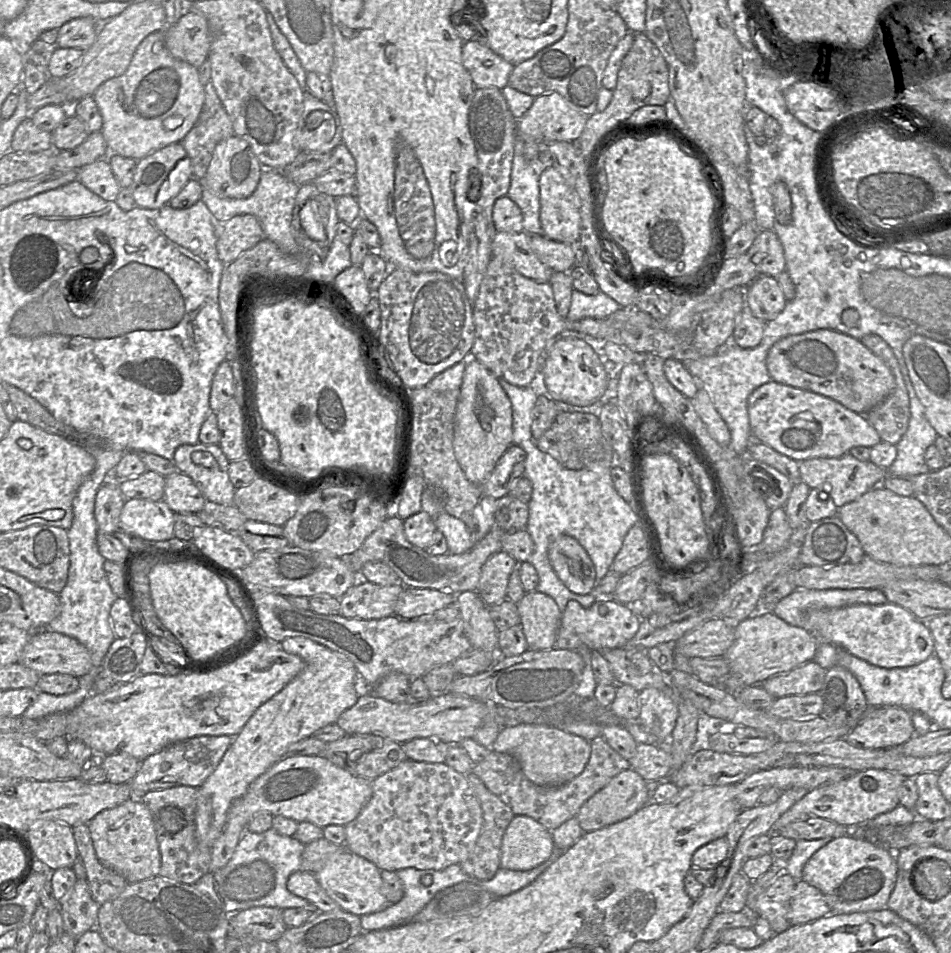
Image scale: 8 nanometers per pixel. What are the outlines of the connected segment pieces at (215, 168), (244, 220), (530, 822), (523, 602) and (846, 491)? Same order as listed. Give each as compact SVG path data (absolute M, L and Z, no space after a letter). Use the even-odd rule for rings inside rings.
M233 135L216 145L206 174L200 181L204 190L208 190L219 198L241 199L254 192L263 169L264 167L253 153L250 145L245 140Z
M241 214L216 222L216 237L218 257L226 265L264 239L264 233L255 216Z
M515 815L502 839L500 867L531 870L547 861L554 849L551 831L528 816Z
M537 590L526 592L517 603L528 648L549 650L556 645L562 612L556 601Z
M847 453L840 457L819 457L810 458L799 463L800 479L810 489L817 489L832 498L839 508L852 502L873 487L879 486L888 477L887 468L880 467L870 460L862 461Z

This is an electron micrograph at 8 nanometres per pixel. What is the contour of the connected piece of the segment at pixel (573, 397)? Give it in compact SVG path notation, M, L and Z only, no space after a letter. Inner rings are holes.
M559 338L543 366L544 382L552 398L574 406L589 406L607 397L605 368L592 346L577 338Z

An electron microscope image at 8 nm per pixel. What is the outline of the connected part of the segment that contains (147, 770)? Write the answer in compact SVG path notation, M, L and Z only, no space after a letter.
M229 735L195 736L175 742L151 754L142 761L139 771L129 782L134 798L140 799L143 794L152 790L171 788L179 785L199 788L216 769L232 740L233 737Z

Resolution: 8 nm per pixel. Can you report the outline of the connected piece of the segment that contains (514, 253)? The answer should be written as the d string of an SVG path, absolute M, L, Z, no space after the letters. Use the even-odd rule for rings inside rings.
M497 231L492 242L492 256L503 257L519 274L537 283L549 282L554 272L534 253L530 235L525 231Z

